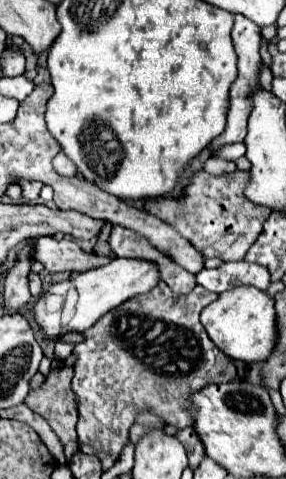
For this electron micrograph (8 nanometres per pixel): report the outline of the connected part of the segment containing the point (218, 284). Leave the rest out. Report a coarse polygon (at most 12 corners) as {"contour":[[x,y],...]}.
{"contour":[[248,261],[202,269],[196,281],[214,293],[244,283],[264,291],[270,273]]}

